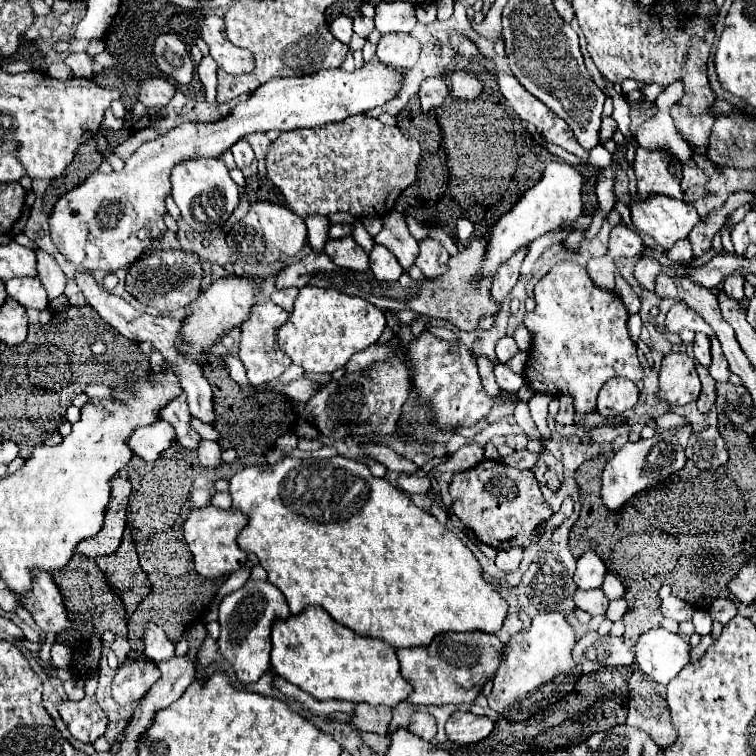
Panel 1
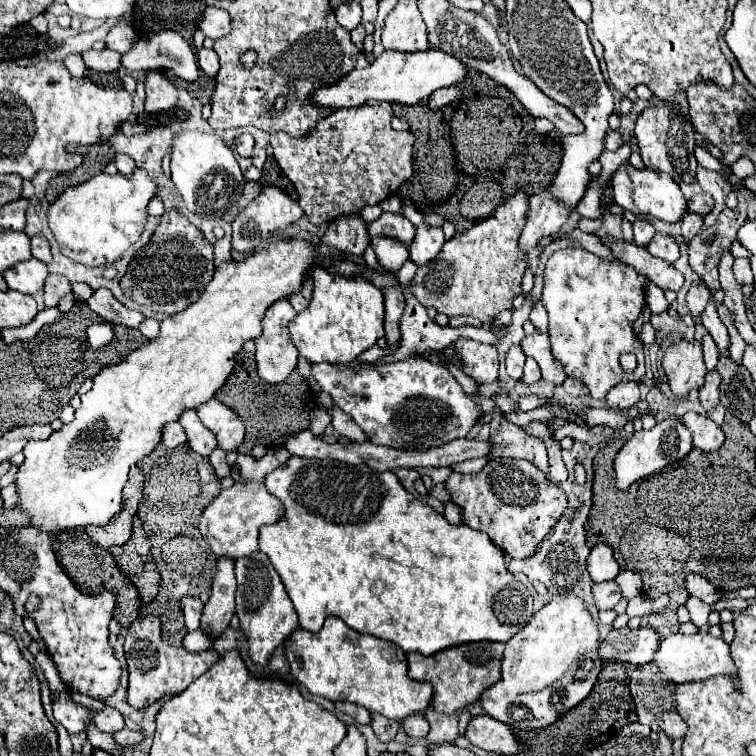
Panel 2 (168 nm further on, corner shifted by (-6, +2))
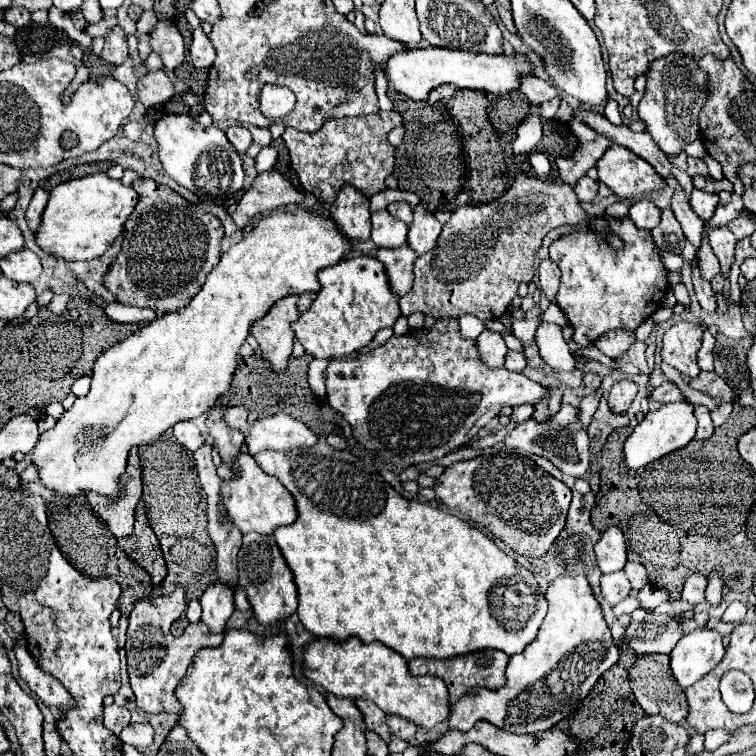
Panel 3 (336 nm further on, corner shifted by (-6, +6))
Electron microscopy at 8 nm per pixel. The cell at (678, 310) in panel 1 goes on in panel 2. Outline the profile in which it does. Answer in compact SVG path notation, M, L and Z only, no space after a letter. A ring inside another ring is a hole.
M704 283L692 285L686 295L686 307L690 315L696 319L696 323L702 323L702 313L704 313L704 307L708 305L708 297L710 297L710 291Z

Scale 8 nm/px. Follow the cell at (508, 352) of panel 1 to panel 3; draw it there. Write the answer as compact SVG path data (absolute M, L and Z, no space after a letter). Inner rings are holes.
M540 323L536 331L536 343L540 347L542 359L560 371L572 371L574 369L574 357L570 353L570 347L566 339L562 337L562 327L556 323Z

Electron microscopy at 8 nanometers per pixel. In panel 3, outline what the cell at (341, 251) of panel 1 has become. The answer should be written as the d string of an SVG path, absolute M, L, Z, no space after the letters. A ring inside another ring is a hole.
M344 185L336 201L330 207L330 215L336 219L340 233L344 233L350 241L366 241L370 239L370 203L366 195L360 195L356 187Z

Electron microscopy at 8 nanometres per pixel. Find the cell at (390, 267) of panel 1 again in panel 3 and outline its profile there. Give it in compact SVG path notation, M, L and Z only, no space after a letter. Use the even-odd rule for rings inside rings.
M382 209L372 213L372 241L378 247L402 247L406 243L408 225L400 223L390 211Z

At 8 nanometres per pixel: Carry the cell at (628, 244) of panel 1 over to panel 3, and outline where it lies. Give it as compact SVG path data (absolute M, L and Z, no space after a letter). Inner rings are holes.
M640 199L632 205L630 219L638 229L654 229L660 223L660 209L650 199Z

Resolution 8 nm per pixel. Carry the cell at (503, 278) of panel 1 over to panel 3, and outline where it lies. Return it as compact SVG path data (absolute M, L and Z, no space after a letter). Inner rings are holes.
M596 135L594 141L580 143L572 157L556 159L556 167L558 167L562 181L568 185L576 185L576 181L580 177L584 177L590 167L594 167L596 159L600 159L600 155L604 155L604 151L610 145L612 145L612 141L606 135Z

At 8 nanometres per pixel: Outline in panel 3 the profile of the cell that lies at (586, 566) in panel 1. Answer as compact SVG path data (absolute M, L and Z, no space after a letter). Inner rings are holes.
M610 527L602 533L602 539L594 547L598 567L602 573L614 573L626 565L626 539L618 527Z

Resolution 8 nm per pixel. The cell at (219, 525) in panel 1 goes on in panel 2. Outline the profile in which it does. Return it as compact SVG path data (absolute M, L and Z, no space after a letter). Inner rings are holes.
M286 447L270 449L268 455L262 459L254 459L250 455L237 456L236 463L240 465L240 475L244 475L246 485L236 483L230 489L222 489L222 493L212 503L206 505L206 509L200 515L200 523L198 523L198 529L200 529L202 537L206 539L206 543L210 545L216 559L228 557L228 559L236 561L240 557L248 557L254 551L258 551L258 529L260 529L260 525L278 521L278 517L284 511L284 507L280 507L282 503L276 501L266 491L262 481L270 471L274 471L276 467L282 467L288 459L290 459L290 455L288 455Z

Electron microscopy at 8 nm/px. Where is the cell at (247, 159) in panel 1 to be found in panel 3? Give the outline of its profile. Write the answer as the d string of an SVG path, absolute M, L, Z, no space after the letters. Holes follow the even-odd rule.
M232 125L232 127L228 127L228 129L226 129L226 137L230 139L230 143L234 145L234 149L236 149L238 153L244 153L244 151L252 145L252 135L250 135L250 131L248 131L246 127L242 127L242 125Z

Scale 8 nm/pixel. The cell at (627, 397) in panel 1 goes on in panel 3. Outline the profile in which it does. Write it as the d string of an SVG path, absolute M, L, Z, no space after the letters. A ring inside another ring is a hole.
M624 379L624 381L618 381L612 391L610 391L610 397L608 397L608 405L614 413L626 413L630 409L630 403L634 401L638 393L638 387L632 379Z

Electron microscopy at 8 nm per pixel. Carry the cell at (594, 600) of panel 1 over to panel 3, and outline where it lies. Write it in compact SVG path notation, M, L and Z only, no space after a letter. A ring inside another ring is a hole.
M624 571L602 575L602 593L610 605L618 605L624 597L630 595L630 581Z

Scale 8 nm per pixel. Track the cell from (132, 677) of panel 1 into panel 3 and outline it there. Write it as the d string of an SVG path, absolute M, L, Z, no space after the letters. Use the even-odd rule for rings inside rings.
M176 587L170 595L154 597L154 599L140 599L132 613L130 613L130 625L128 625L128 641L126 641L126 655L128 655L128 675L130 685L136 695L138 709L146 713L174 713L180 715L180 705L176 699L176 687L186 675L188 665L192 663L192 657L202 647L216 647L222 643L220 633L208 631L204 623L190 623L182 637L174 637L170 633L170 625L184 613L186 609L186 591L182 587Z

